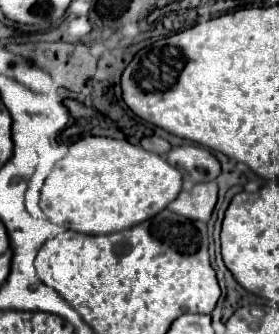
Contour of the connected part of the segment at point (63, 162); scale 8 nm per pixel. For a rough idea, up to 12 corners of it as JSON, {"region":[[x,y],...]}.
{"region":[[105,136],[69,146],[45,216],[109,234],[159,214],[183,176]]}

